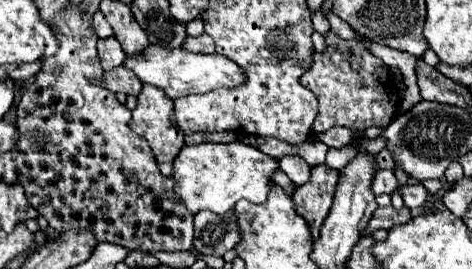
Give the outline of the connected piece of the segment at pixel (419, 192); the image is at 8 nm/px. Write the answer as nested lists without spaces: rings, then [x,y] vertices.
[[[419,183],[419,185],[405,185],[401,189],[403,193],[403,201],[409,209],[415,209],[415,207],[421,207],[427,203],[427,189]]]

